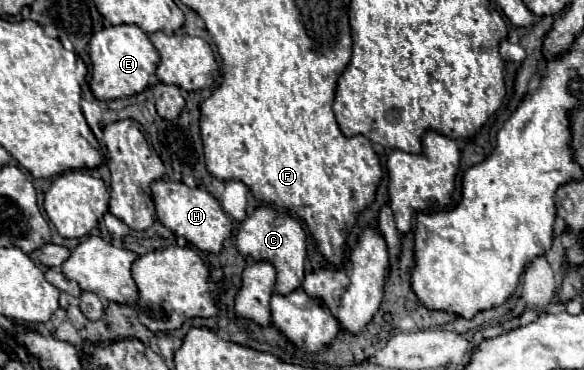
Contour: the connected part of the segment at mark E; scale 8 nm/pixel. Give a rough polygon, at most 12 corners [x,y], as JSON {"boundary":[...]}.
{"boundary":[[138,26],[88,44],[98,100],[140,94],[160,56]]}

